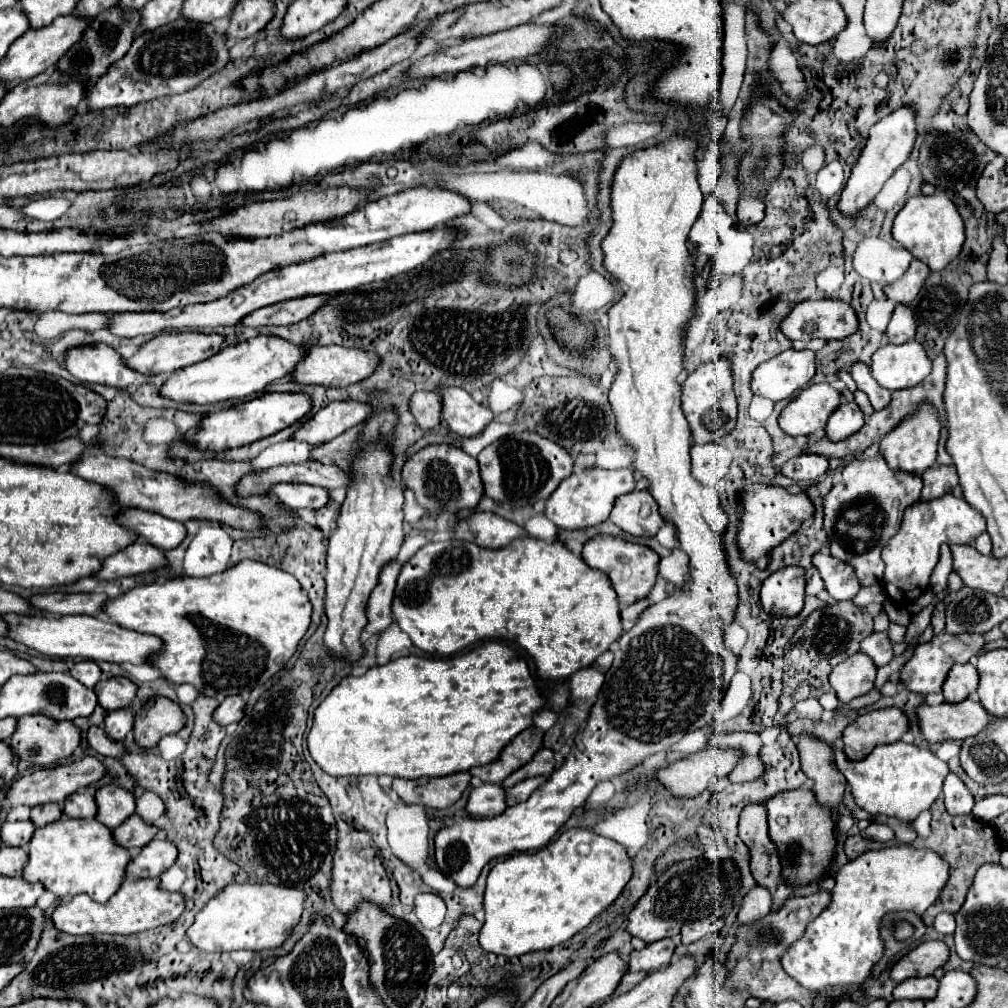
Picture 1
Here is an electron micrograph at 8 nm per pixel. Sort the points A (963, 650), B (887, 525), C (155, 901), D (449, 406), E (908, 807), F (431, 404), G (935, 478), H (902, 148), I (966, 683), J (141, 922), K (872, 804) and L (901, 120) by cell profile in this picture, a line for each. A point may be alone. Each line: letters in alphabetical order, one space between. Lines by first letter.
A
B
C J
D
E K
F
G
H L
I

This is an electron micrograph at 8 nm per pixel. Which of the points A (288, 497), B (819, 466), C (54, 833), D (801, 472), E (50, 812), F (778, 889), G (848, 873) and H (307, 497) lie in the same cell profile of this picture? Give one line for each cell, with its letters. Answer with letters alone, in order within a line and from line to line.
A H
B D
C
E
F
G

